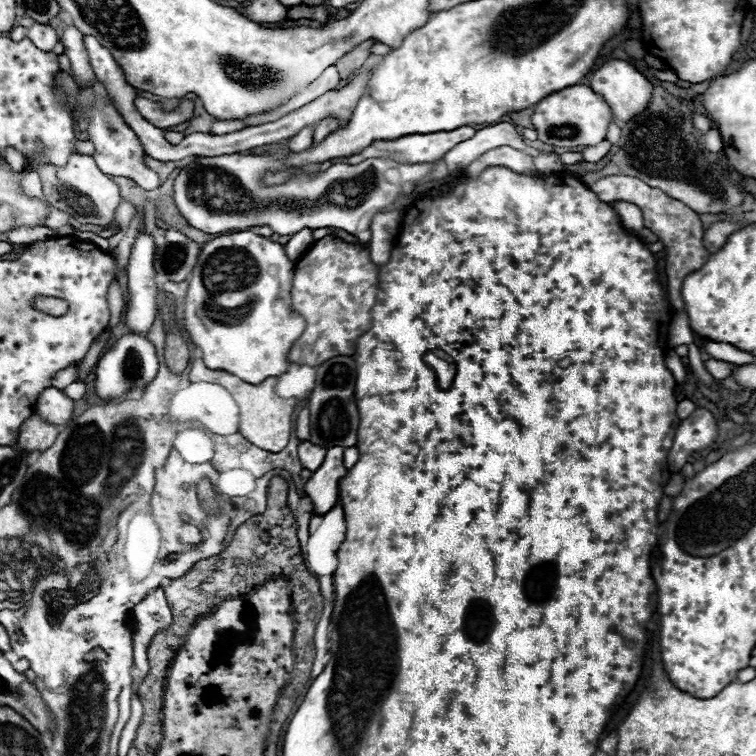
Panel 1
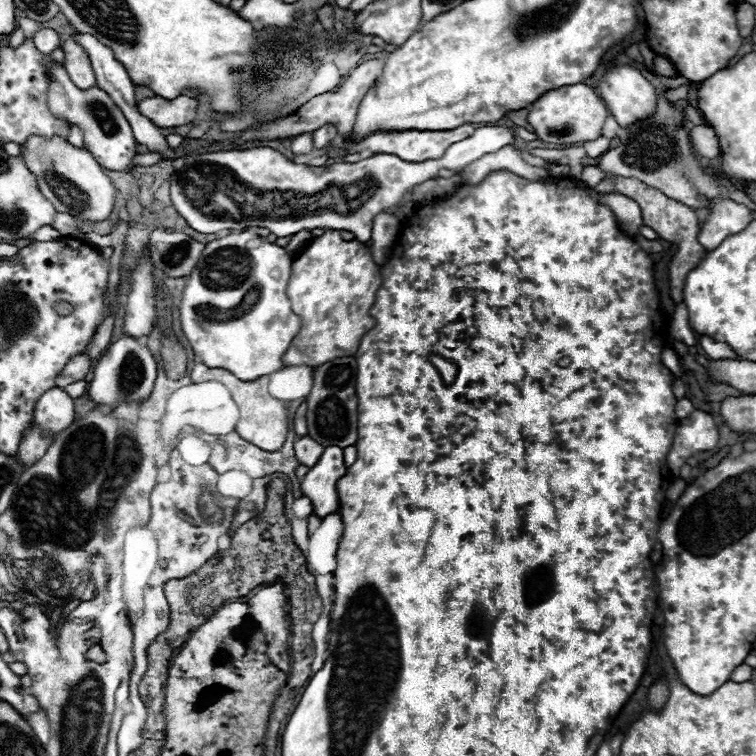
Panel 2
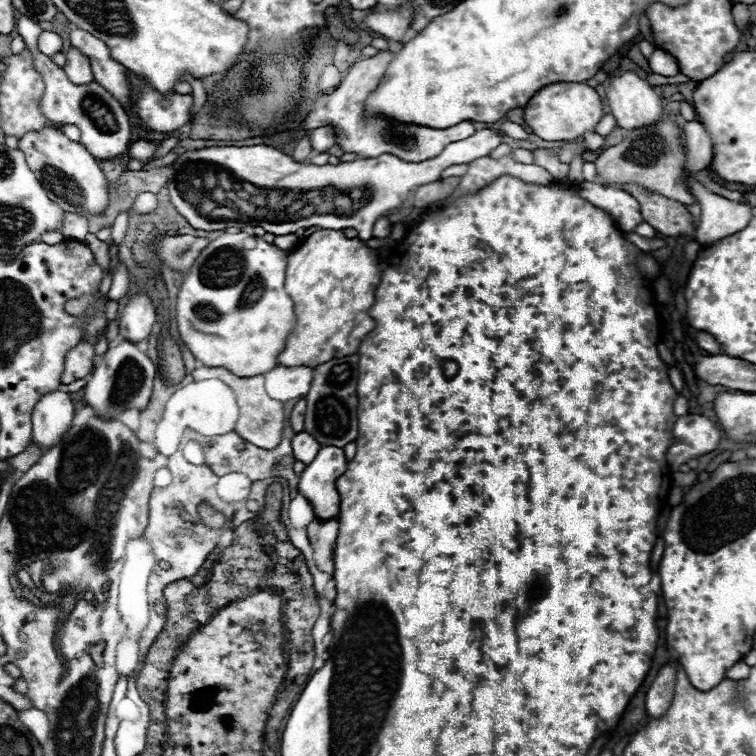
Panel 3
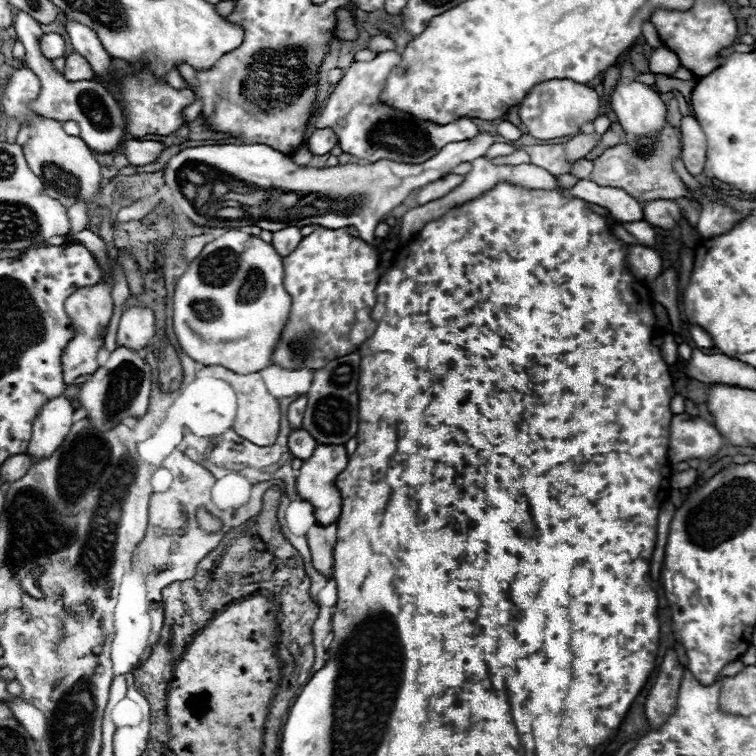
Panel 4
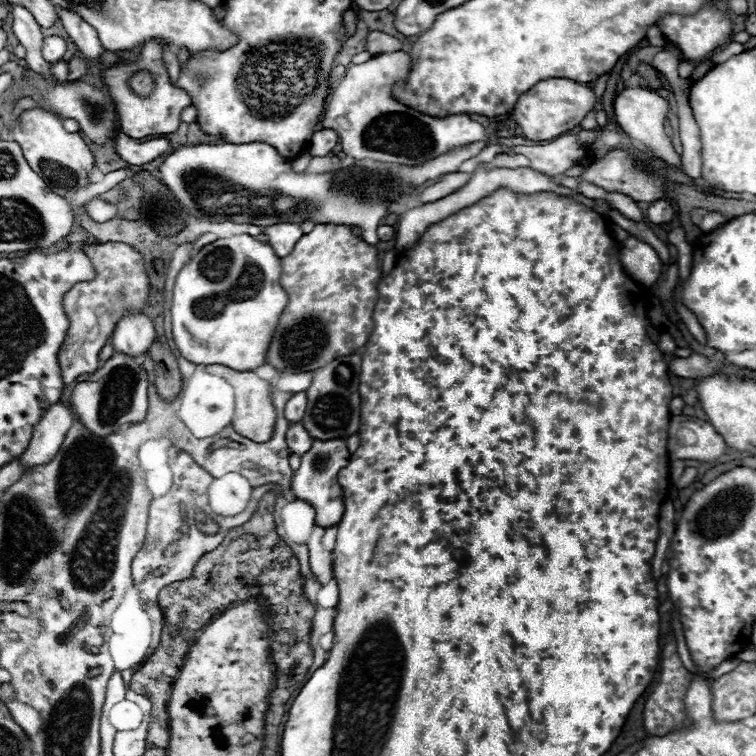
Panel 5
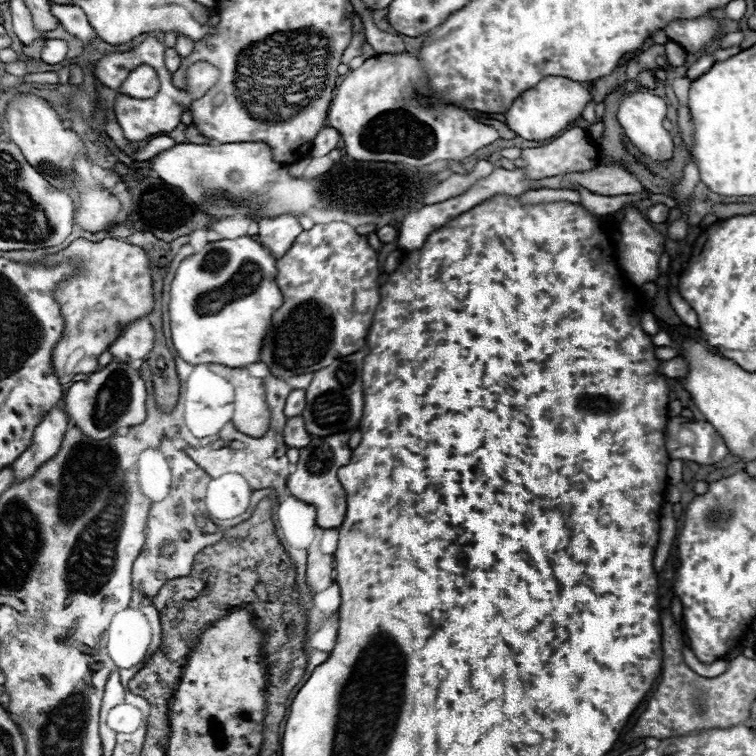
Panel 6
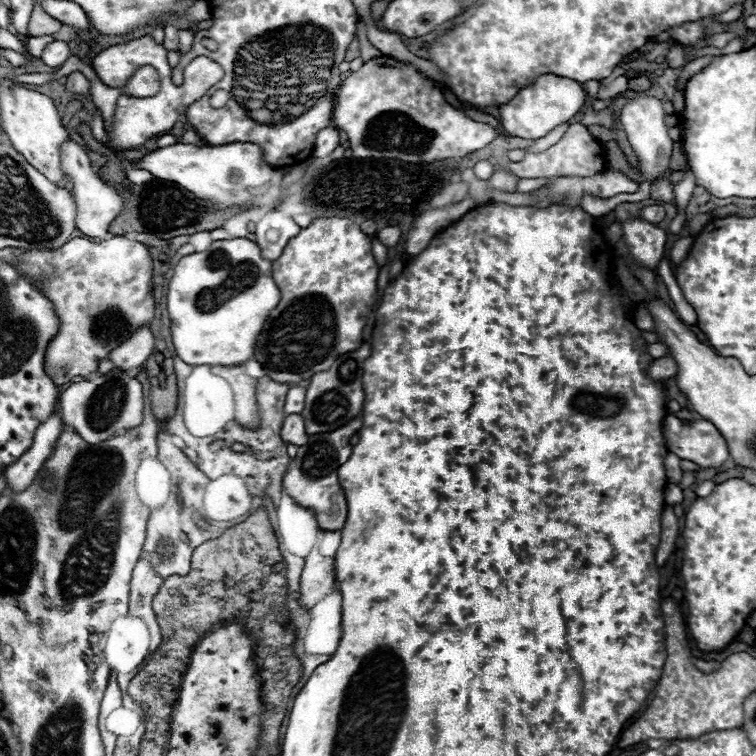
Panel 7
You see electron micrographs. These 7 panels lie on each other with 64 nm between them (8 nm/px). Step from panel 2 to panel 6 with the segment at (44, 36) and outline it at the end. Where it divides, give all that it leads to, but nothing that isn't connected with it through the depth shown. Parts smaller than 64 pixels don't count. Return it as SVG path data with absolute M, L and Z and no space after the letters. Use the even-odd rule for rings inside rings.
M46 40L42 48L42 60L54 66L66 60L66 52L68 52L68 44L64 40Z

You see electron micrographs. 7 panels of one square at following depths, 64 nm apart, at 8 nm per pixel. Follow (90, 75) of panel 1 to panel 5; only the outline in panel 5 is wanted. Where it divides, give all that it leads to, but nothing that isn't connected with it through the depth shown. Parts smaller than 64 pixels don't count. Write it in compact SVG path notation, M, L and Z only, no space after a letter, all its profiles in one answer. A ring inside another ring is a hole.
M78 54L68 60L68 68L70 68L70 74L68 74L68 80L74 82L74 80L80 80L84 74L86 74L86 62L78 58Z

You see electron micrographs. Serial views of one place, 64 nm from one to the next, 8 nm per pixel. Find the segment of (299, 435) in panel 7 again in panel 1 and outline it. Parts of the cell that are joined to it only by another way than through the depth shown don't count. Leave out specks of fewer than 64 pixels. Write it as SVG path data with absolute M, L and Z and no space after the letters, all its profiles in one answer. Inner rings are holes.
M304 440L304 442L298 444L298 458L300 458L302 466L308 468L310 472L318 470L318 466L320 466L322 460L324 460L324 456L326 456L326 448L316 446L316 444L312 444L310 440Z

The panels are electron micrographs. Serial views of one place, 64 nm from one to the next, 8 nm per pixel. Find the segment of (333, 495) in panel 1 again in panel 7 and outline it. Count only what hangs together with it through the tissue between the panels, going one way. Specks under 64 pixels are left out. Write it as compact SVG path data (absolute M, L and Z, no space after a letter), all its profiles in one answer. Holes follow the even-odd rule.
M362 414L352 418L346 426L330 434L312 434L310 440L298 448L298 454L290 462L286 474L282 476L282 490L302 508L314 510L322 530L342 530L346 524L346 496L338 484L338 468L352 456L350 436L362 426Z

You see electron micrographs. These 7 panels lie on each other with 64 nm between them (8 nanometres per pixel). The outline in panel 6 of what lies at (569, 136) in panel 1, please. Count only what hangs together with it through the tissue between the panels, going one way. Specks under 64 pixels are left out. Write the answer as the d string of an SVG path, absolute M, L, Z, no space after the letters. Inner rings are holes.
M546 76L542 78L534 88L522 92L512 106L504 112L506 126L516 132L516 136L524 140L546 140L552 138L556 132L564 130L568 124L572 124L578 116L582 116L582 110L592 100L588 84L574 82L570 78L562 76Z

